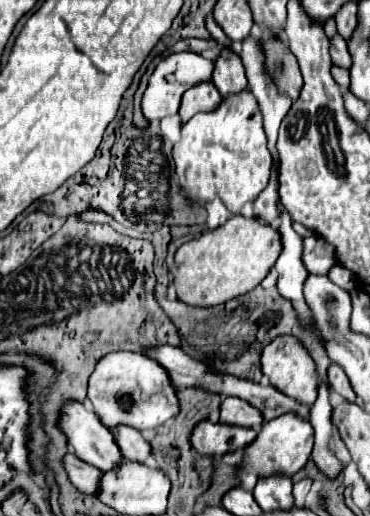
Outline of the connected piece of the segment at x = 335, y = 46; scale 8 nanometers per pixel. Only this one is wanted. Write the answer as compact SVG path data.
M336 35L336 37L332 39L330 55L332 55L332 63L334 63L334 65L344 67L344 69L350 69L350 65L352 65L352 57L350 57L350 51L348 51L346 41L344 41L340 35Z

